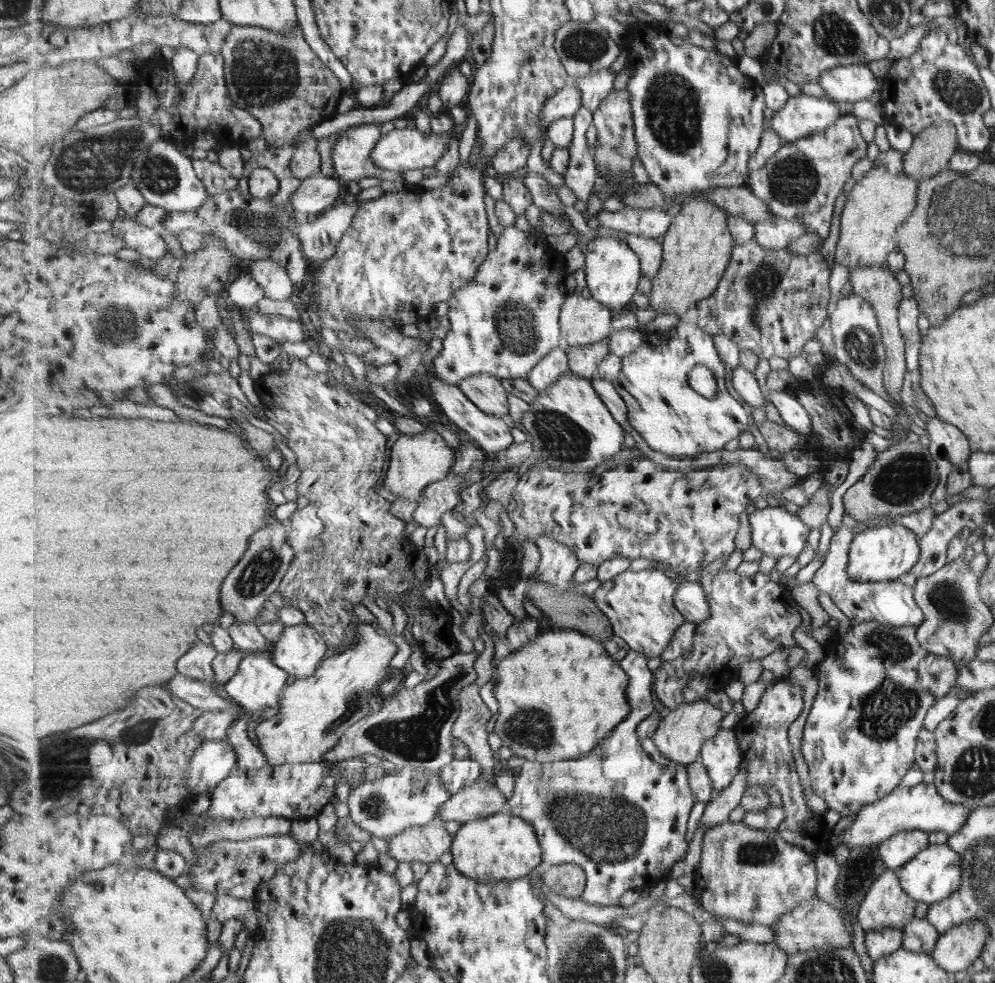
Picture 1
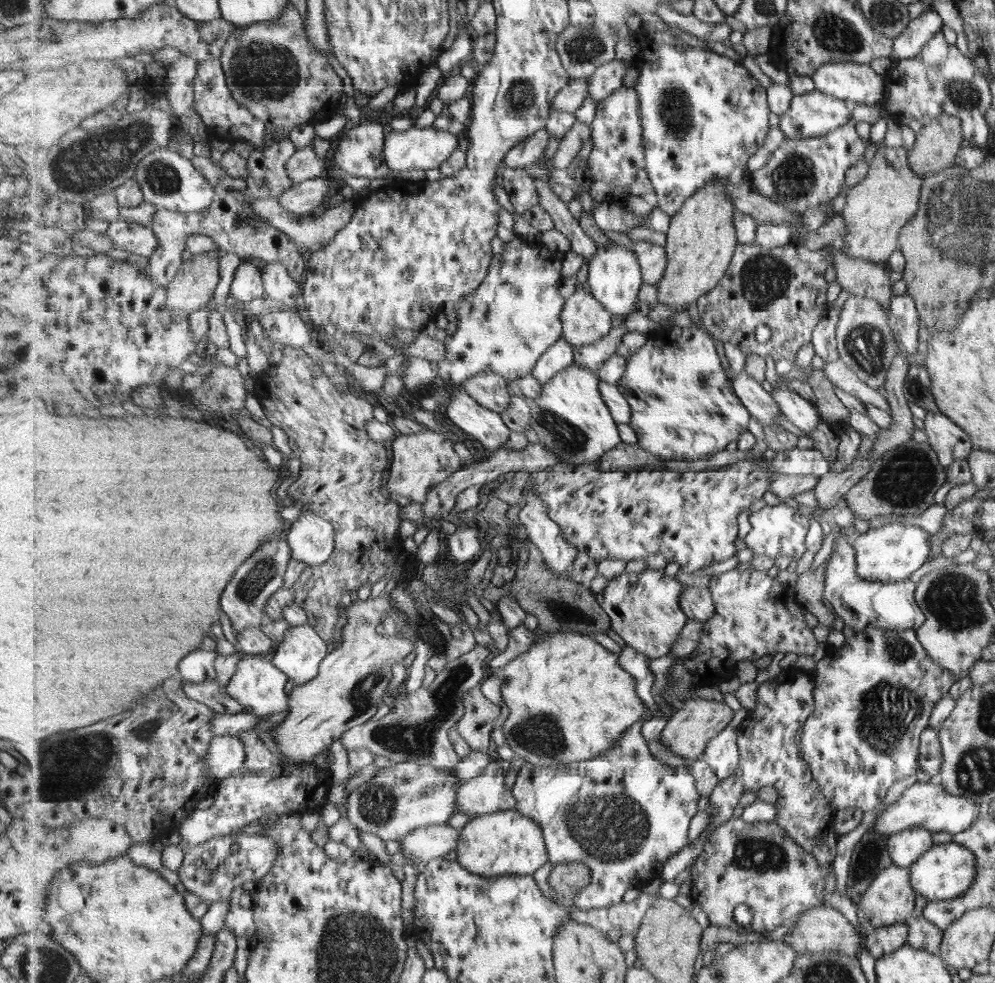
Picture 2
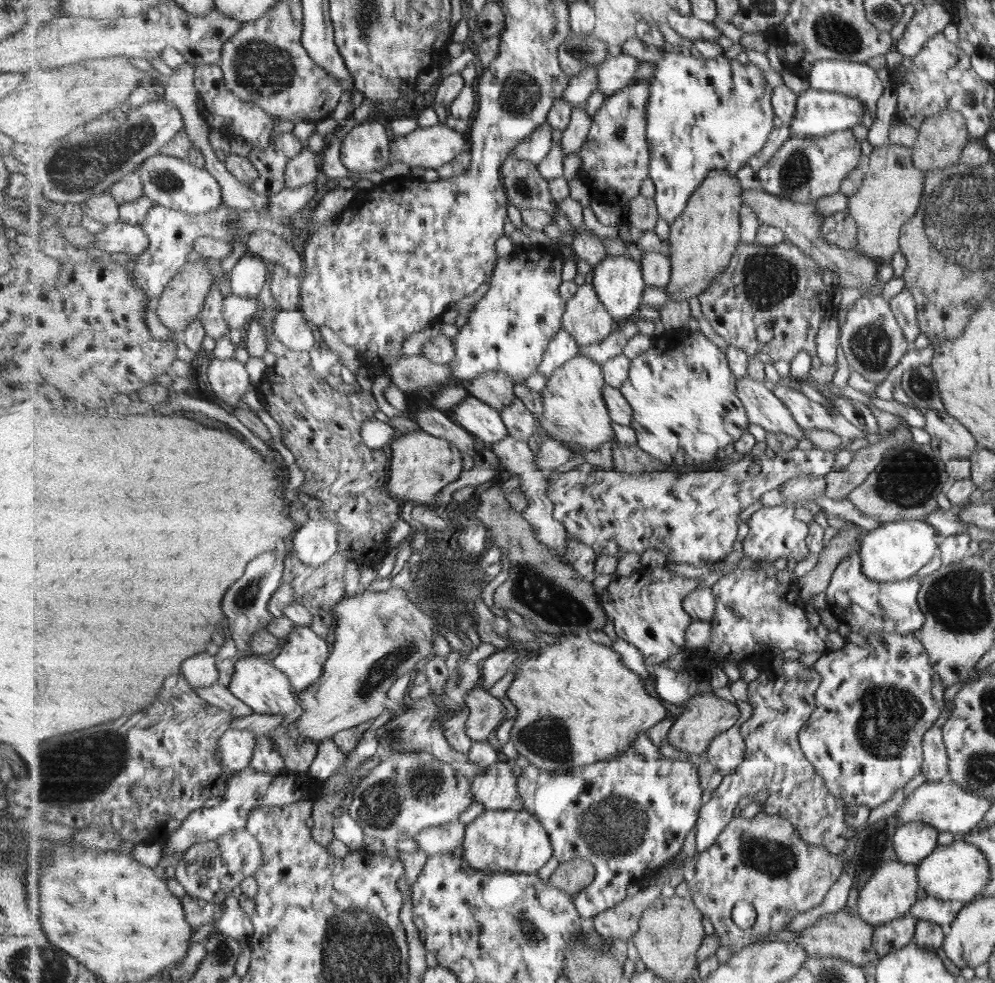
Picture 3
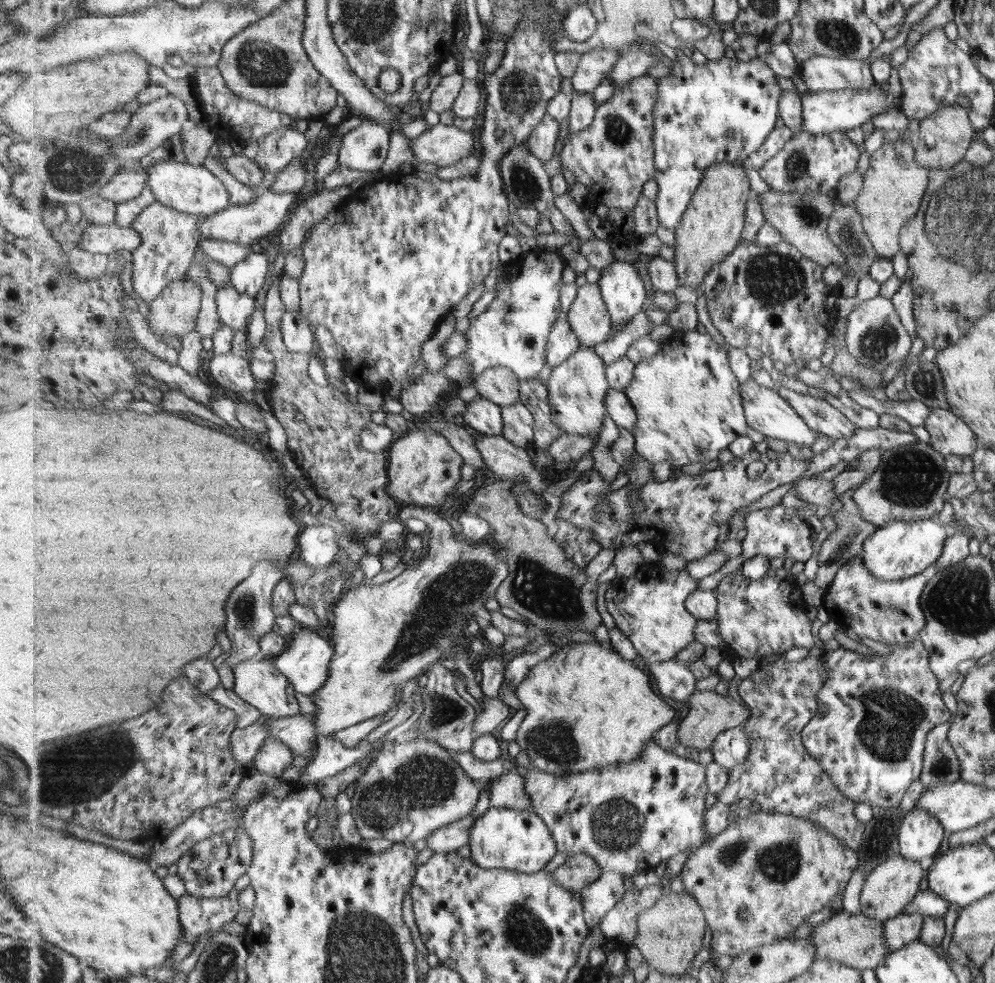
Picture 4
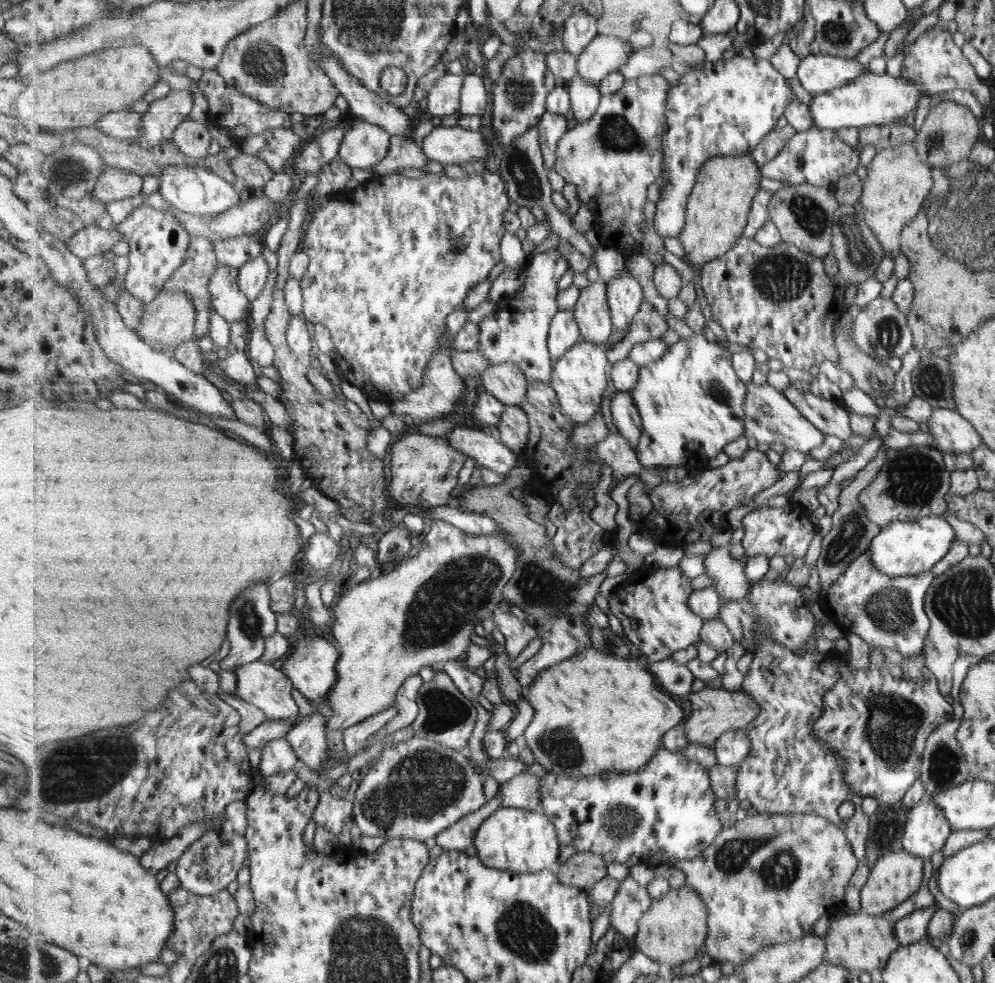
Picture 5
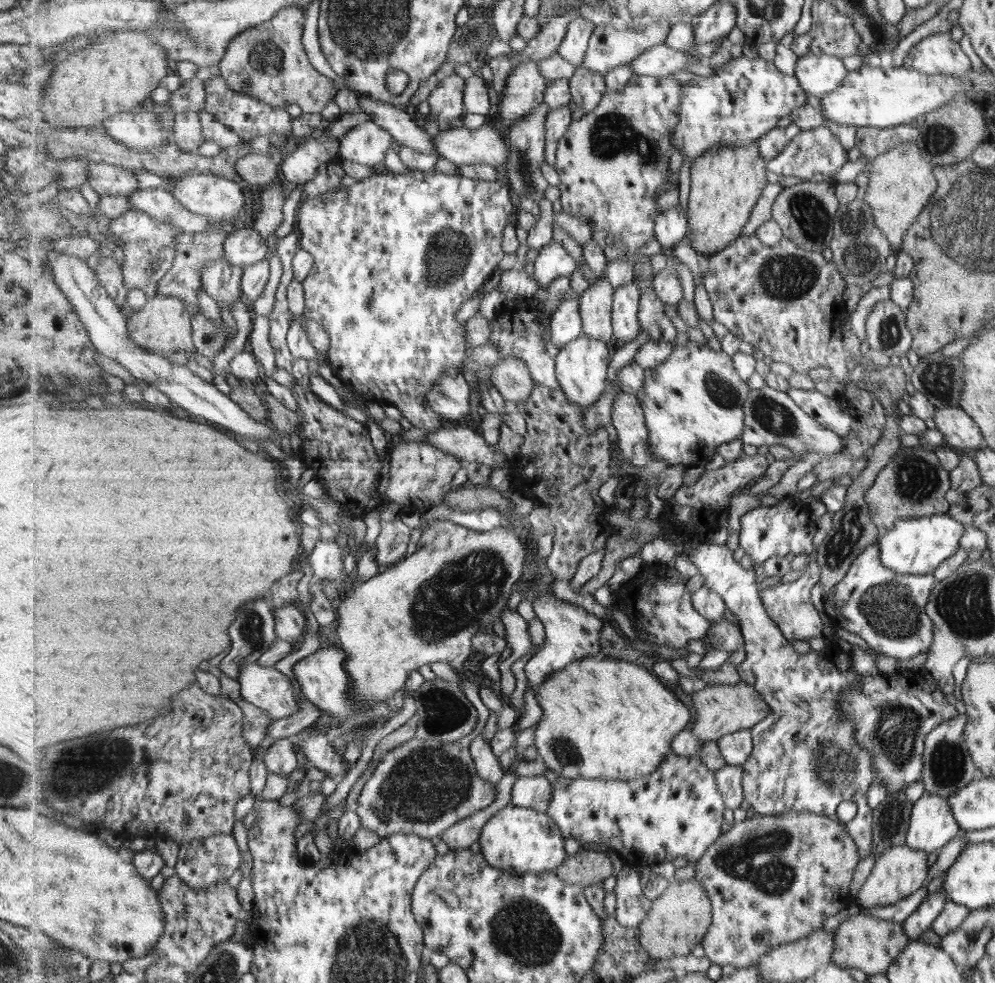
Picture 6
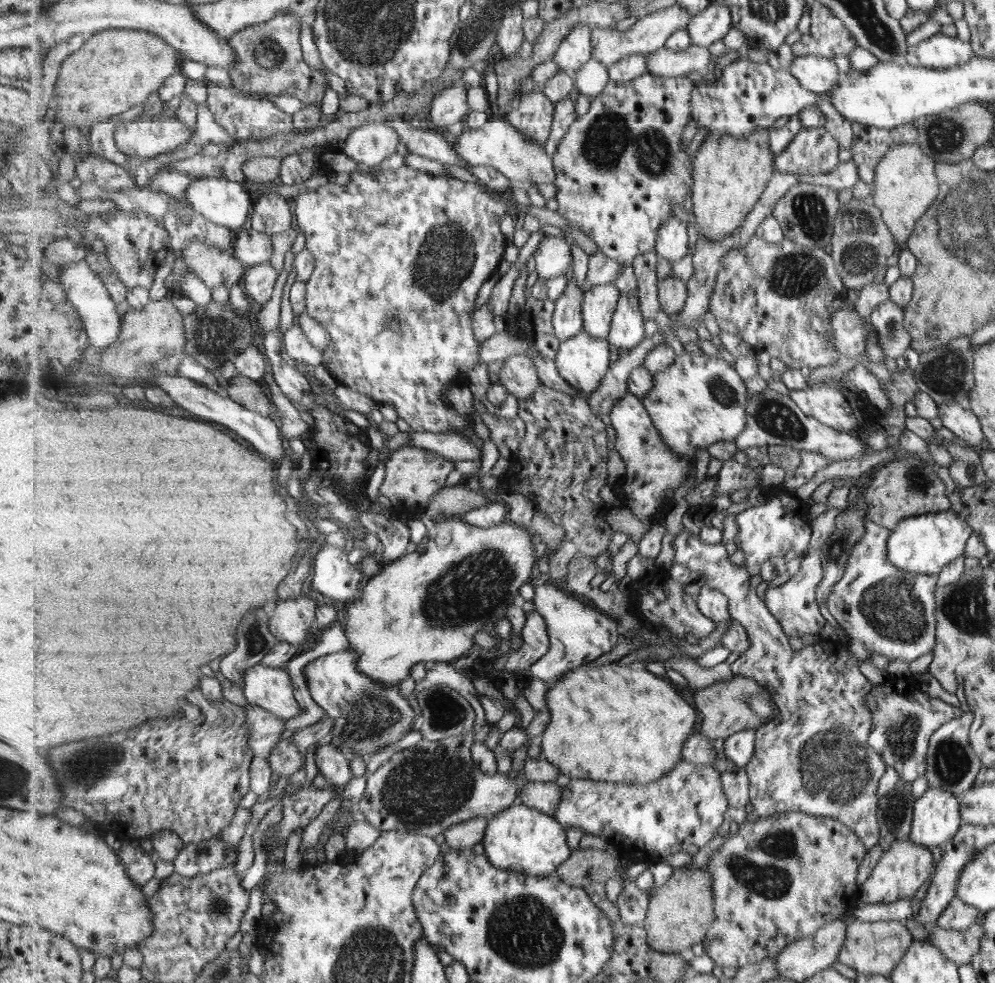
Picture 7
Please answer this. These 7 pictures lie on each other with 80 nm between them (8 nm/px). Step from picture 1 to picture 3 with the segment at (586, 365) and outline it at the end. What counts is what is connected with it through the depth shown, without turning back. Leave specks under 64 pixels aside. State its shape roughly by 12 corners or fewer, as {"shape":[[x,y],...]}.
{"shape":[[627,324],[608,339],[580,347],[581,356],[605,363],[623,353],[639,335],[637,324]]}

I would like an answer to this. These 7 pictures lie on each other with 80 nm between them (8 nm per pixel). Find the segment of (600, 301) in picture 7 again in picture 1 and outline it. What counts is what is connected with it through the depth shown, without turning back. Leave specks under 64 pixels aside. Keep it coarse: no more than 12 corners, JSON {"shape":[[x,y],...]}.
{"shape":[[576,291],[560,315],[564,345],[585,347],[613,332],[612,312]]}

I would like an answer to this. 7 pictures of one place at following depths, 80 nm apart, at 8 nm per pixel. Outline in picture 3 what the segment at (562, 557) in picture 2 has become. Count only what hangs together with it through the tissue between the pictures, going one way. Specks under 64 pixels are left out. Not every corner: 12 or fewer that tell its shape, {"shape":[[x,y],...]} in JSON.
{"shape":[[509,435],[492,447],[502,478],[518,476],[523,516],[564,559],[568,532],[554,516],[550,474],[527,440]]}

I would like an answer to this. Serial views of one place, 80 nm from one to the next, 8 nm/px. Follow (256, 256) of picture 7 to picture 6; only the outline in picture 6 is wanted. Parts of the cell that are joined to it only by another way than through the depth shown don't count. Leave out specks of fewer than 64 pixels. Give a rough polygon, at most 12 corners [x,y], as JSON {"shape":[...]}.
{"shape":[[237,228],[223,244],[225,259],[240,267],[267,258],[267,237]]}

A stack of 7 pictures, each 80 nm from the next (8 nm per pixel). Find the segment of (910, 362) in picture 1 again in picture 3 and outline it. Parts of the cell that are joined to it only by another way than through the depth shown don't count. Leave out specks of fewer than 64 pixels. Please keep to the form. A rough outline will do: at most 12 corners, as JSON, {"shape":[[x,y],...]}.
{"shape":[[905,287],[888,300],[891,314],[913,344],[920,333],[916,304]]}

